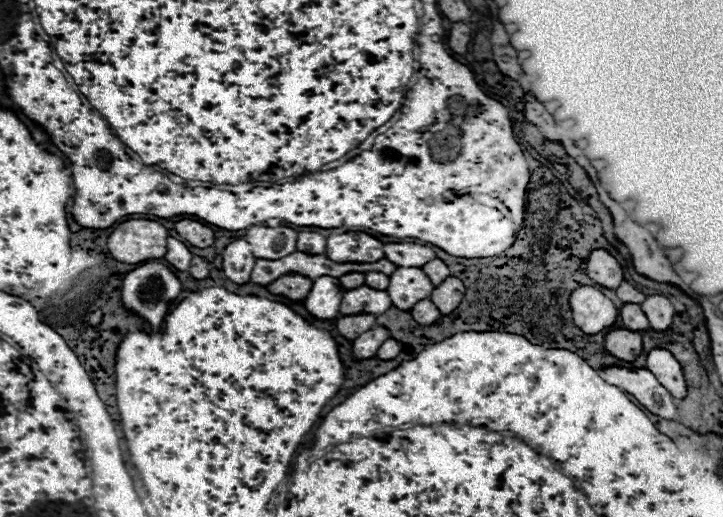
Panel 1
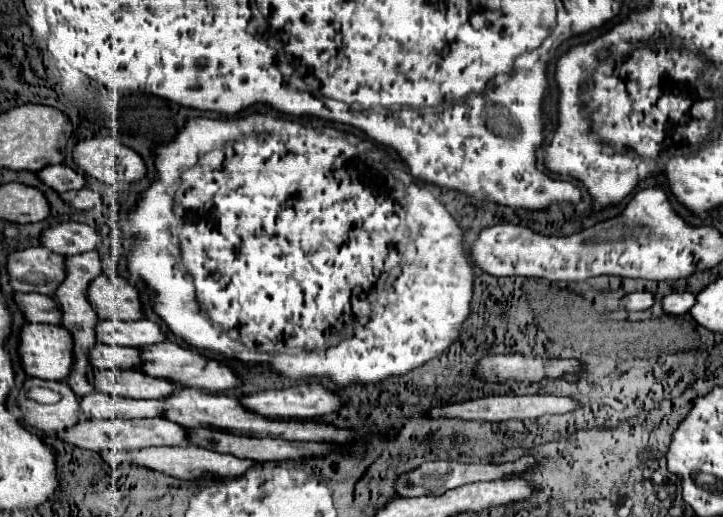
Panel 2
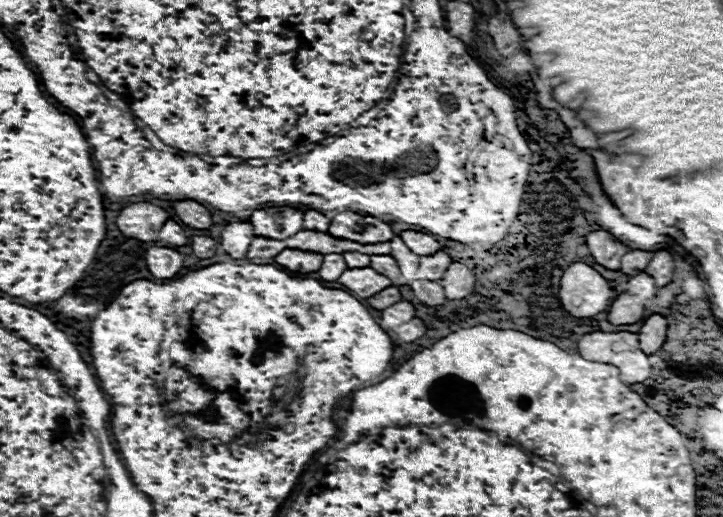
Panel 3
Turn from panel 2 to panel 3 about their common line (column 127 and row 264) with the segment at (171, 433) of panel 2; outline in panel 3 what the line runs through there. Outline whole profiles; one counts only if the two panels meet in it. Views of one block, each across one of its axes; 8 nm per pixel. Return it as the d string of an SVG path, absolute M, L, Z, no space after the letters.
M436 252L432 256L424 256L424 258L420 258L416 278L420 278L420 280L440 280L450 264L452 264L452 258L446 252Z

